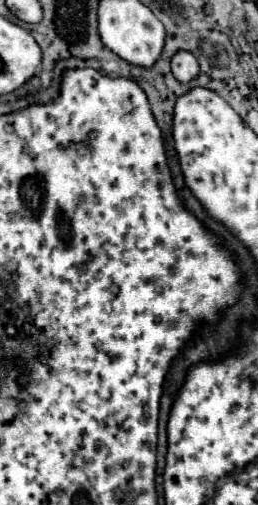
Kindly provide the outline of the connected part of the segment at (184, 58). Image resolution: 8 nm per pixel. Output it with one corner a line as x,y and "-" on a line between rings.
179,51
175,59
171,59
171,69
179,83
189,83
199,75
199,63
189,51

